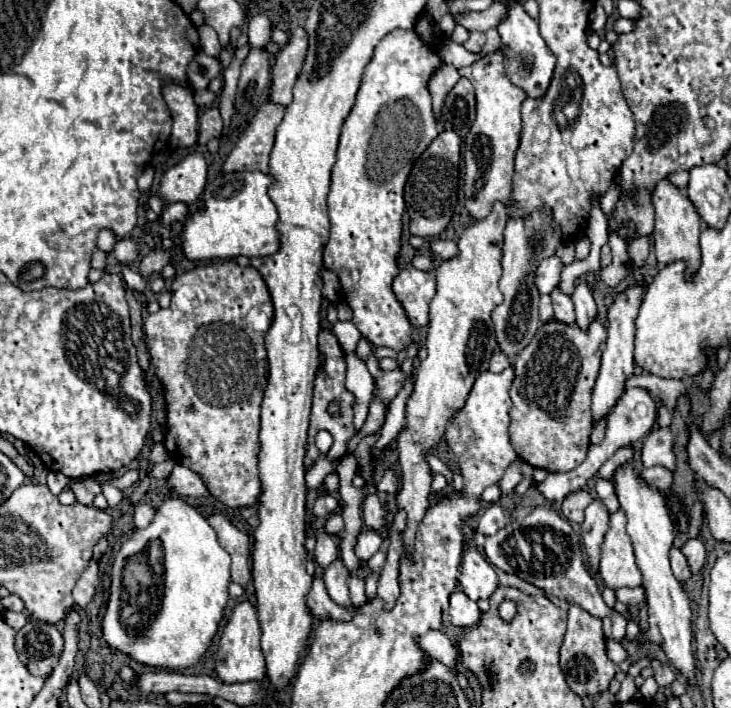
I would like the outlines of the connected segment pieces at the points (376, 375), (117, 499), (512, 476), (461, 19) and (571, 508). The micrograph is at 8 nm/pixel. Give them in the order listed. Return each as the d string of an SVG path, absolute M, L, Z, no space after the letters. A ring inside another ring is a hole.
M373 353L367 359L367 369L373 377L373 397L377 397L387 409L391 405L391 401L395 399L395 395L399 393L405 375L401 369L399 371L383 371L379 367L379 361L373 357Z
M103 485L103 495L105 495L105 499L107 499L107 503L109 503L109 507L115 507L115 505L119 505L121 503L121 499L123 499L123 493L117 489L117 487L113 487L113 485Z
M515 461L507 471L505 471L505 475L503 475L503 479L499 481L499 489L501 489L501 493L503 493L503 497L509 497L511 493L513 493L513 489L517 487L517 483L523 479L521 475L519 475L519 463L521 461Z
M495 1L489 9L485 11L463 11L453 15L455 23L463 25L467 31L487 31L499 25L501 17L505 15L505 5L501 1Z
M585 489L573 491L565 497L565 501L561 505L561 513L573 523L581 523L583 521L583 511L591 501L593 501L593 497L589 495L589 491L585 491Z

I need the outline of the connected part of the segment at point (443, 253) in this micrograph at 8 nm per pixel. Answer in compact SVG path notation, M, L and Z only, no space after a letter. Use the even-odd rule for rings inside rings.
M435 241L431 245L431 251L447 261L447 259L457 257L457 243L455 241Z

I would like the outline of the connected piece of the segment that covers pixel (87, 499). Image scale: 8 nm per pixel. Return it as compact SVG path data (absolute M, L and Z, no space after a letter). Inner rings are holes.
M85 477L85 479L77 479L71 483L71 491L75 493L77 501L83 505L91 505L95 495L101 493L101 485L93 479L93 477Z

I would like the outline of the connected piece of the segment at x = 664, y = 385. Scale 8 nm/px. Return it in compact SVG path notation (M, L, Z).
M643 371L641 375L631 375L629 379L625 379L625 387L641 387L641 389L647 389L649 393L659 393L661 403L667 409L675 409L679 397L683 397L687 393L685 381L661 379L661 377L647 373L647 371Z

